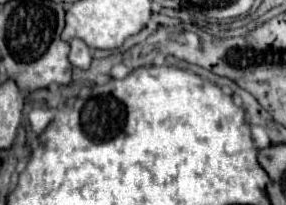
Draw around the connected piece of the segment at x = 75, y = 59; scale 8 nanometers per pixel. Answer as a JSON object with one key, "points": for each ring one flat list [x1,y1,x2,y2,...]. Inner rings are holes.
{"points":[[73,39,69,45,71,45,71,51,69,51,71,65,77,69,89,69,89,63,91,63,89,47,81,39]]}

